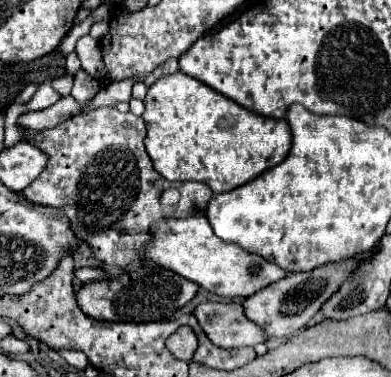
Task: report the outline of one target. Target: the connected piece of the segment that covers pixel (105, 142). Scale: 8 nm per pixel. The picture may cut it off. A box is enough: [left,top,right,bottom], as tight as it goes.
[22,108,212,266]

